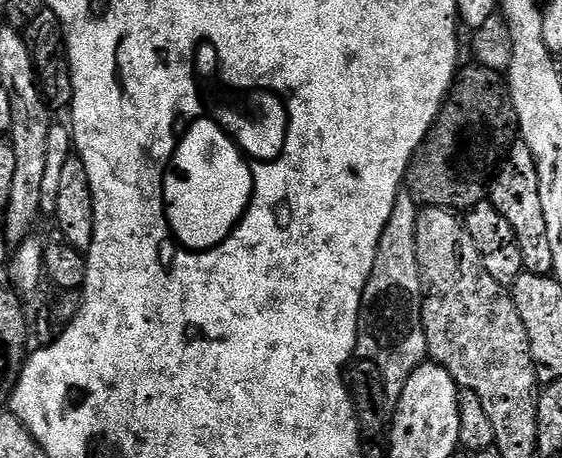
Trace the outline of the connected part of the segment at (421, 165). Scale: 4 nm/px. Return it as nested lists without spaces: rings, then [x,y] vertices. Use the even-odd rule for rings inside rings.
[[[470,64],[458,70],[438,119],[407,168],[406,192],[420,206],[469,211],[474,205],[484,204],[497,170],[516,140],[519,120],[506,80],[496,70]]]

